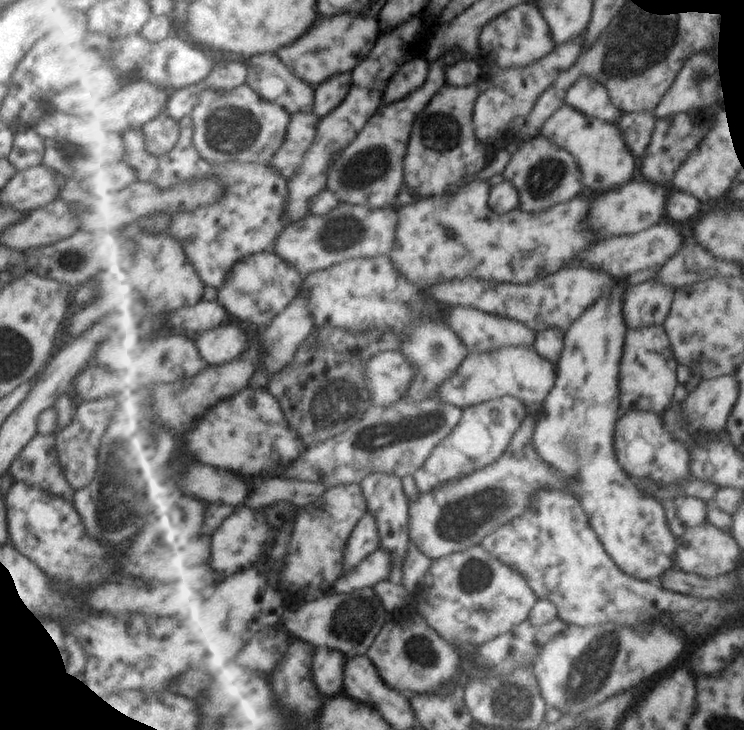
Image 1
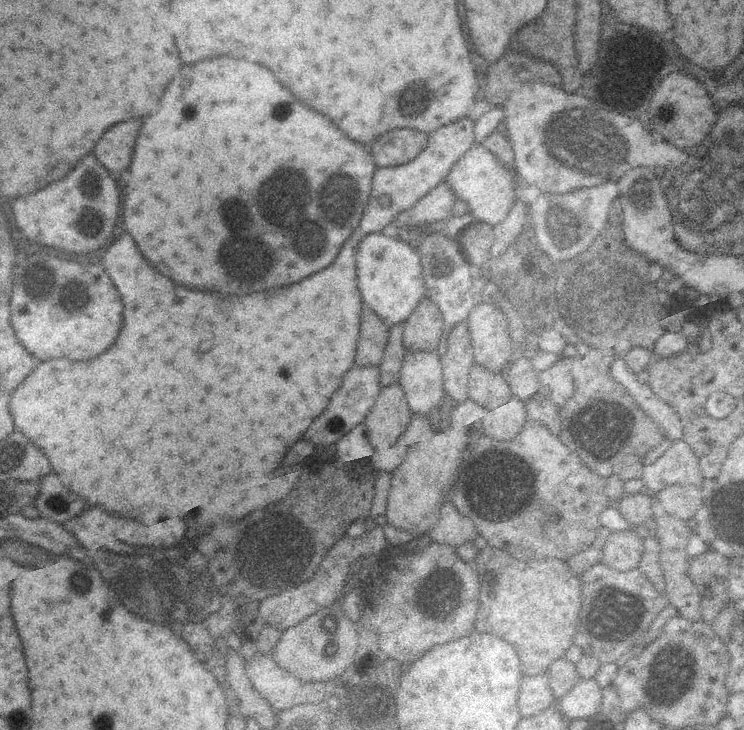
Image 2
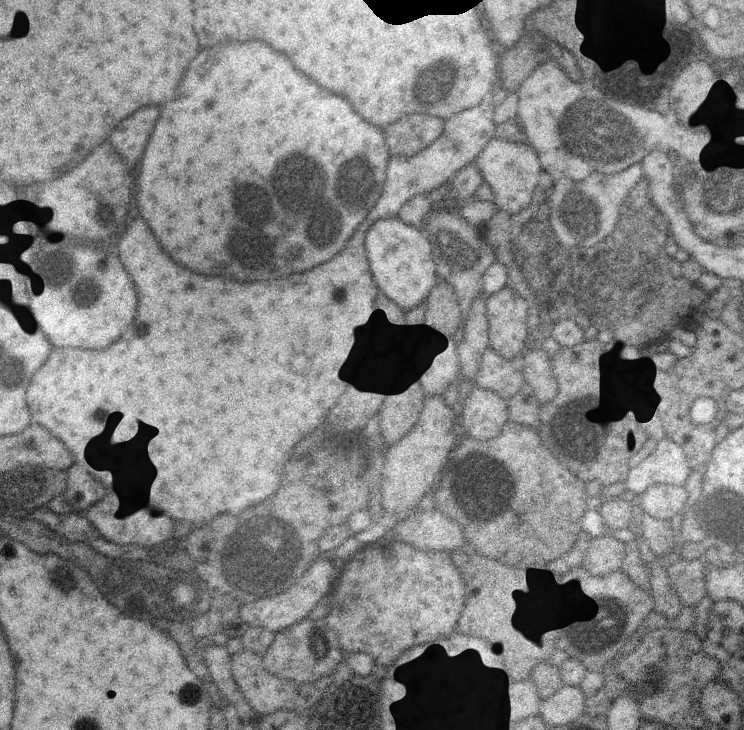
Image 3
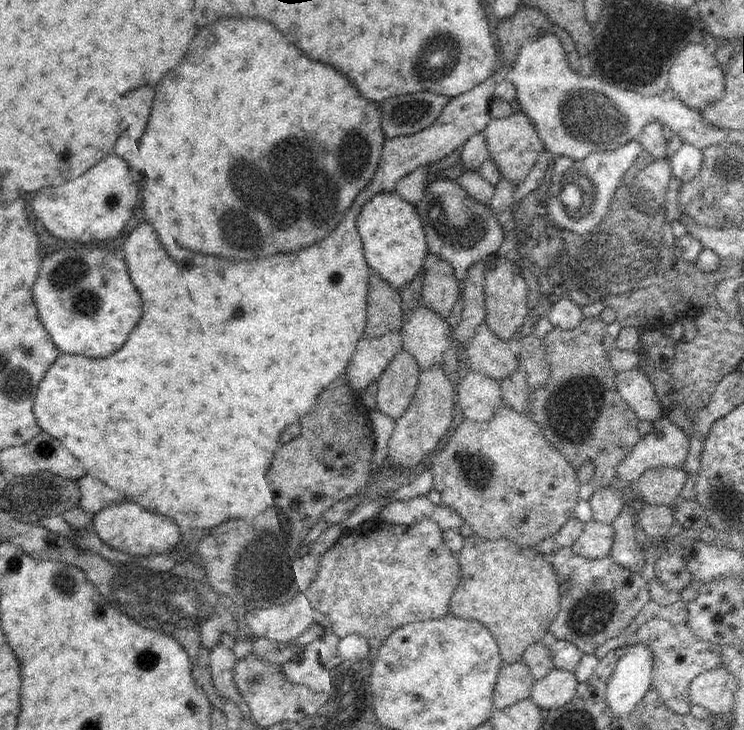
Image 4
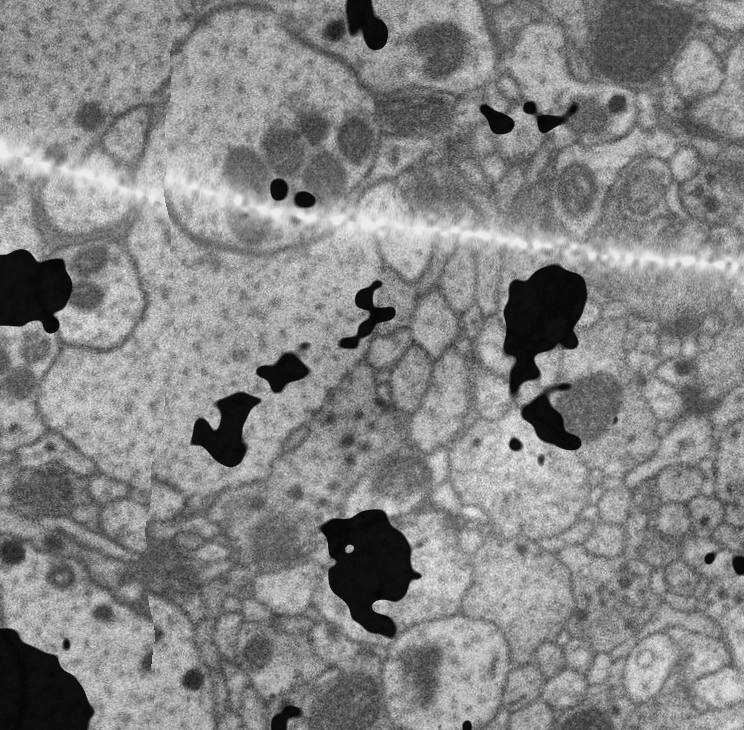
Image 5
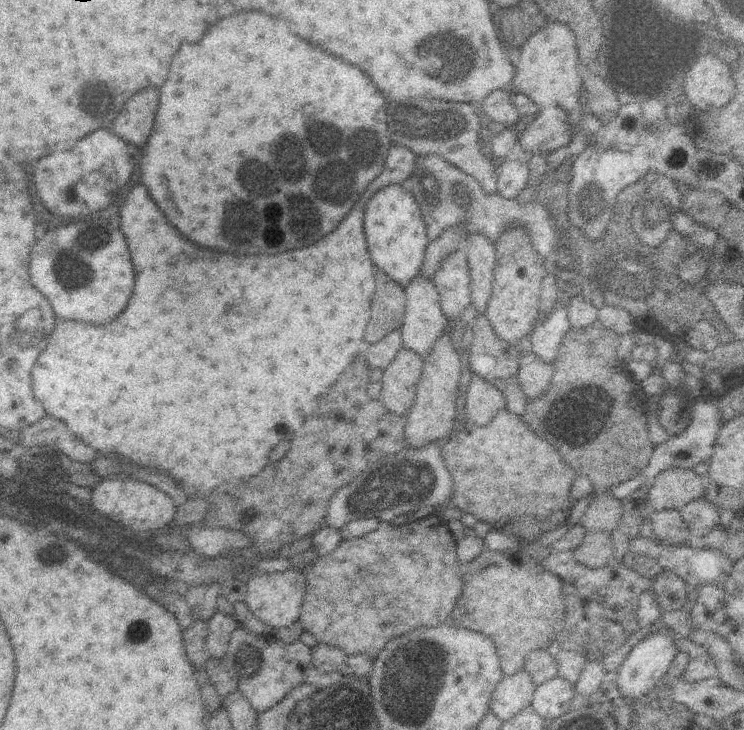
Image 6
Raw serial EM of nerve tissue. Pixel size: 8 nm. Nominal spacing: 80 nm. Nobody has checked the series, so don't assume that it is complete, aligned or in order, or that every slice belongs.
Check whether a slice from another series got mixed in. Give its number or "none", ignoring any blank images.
1

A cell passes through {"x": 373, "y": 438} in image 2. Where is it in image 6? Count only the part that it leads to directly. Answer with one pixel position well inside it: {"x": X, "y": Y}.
{"x": 401, "y": 380}

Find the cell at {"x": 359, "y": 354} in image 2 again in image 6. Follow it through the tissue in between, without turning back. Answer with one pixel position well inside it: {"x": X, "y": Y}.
{"x": 388, "y": 309}

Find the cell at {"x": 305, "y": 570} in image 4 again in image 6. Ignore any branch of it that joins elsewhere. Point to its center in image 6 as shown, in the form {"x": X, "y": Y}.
{"x": 276, "y": 599}

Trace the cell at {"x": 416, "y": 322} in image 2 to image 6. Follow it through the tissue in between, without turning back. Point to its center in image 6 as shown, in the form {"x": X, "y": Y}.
{"x": 452, "y": 280}

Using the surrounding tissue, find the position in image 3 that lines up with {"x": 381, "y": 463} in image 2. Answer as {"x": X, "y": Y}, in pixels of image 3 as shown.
{"x": 366, "y": 469}

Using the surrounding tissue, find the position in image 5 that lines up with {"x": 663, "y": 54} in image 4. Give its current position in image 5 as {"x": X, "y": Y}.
{"x": 660, "y": 53}

